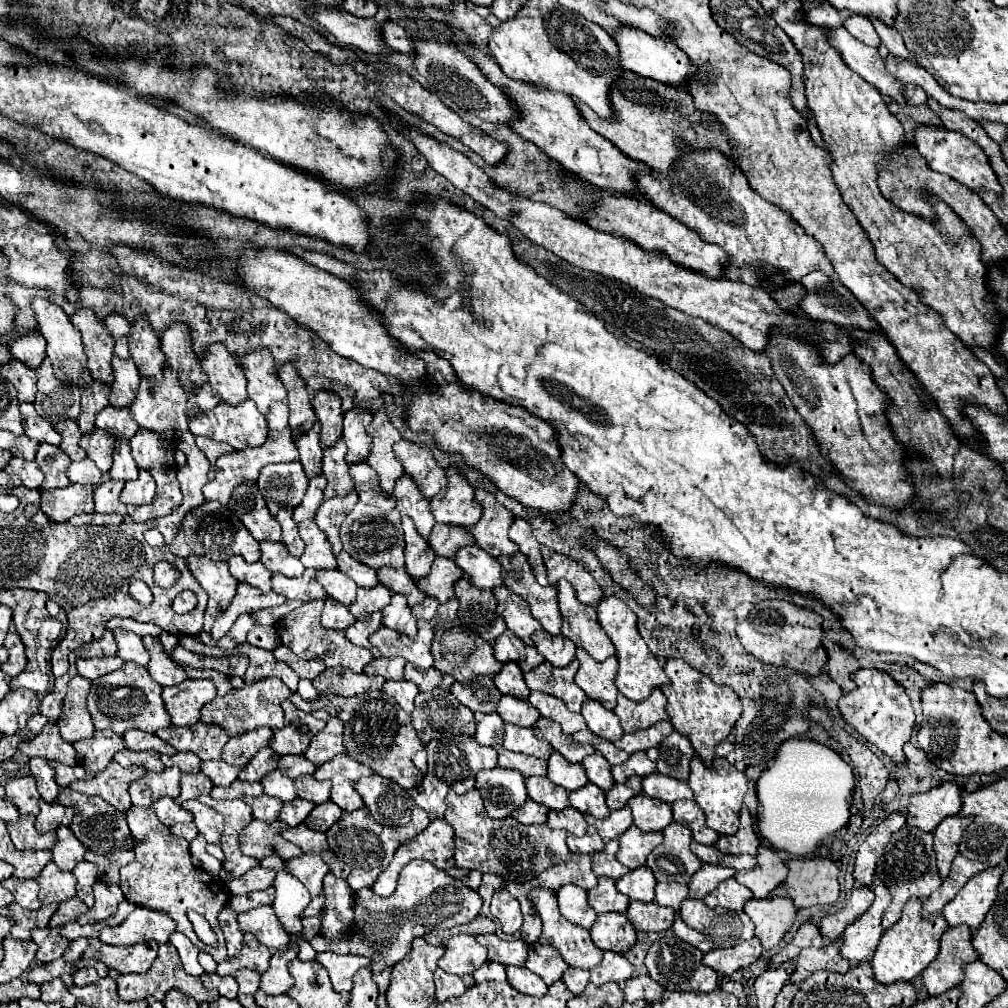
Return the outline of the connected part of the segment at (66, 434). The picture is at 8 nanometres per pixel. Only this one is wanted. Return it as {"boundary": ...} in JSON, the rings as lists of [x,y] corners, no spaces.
{"boundary":[[[63,420],[55,424],[55,430],[61,434],[61,448],[69,454],[71,460],[83,460],[87,454],[85,450],[79,448],[79,438],[81,438],[81,430],[73,420]]]}

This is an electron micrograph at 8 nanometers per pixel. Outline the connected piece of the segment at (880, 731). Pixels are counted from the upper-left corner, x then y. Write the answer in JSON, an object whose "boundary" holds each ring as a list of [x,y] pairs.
{"boundary":[[[861,668],[851,676],[851,680],[857,684],[857,688],[847,692],[839,700],[839,710],[843,718],[871,744],[875,744],[881,752],[885,752],[895,764],[903,764],[905,762],[903,744],[911,738],[915,728],[913,704],[905,694],[905,688],[899,682],[895,682],[887,672],[875,668]]]}

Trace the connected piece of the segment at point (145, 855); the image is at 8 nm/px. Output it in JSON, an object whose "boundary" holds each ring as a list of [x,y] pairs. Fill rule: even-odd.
{"boundary":[[[133,806],[127,812],[127,822],[129,822],[131,834],[133,836],[141,836],[141,844],[137,844],[137,848],[135,848],[135,856],[137,856],[135,862],[123,866],[121,872],[119,872],[121,874],[119,888],[121,888],[123,896],[127,900],[139,904],[139,906],[167,912],[175,920],[177,932],[183,932],[199,950],[207,950],[217,964],[227,960],[225,940],[223,940],[221,928],[217,924],[217,914],[229,902],[229,892],[227,892],[227,888],[223,888],[223,882],[219,878],[213,878],[205,870],[201,870],[201,868],[191,864],[189,842],[185,838],[173,836],[169,832],[169,828],[167,828],[167,832],[163,832],[165,826],[155,818],[155,812],[153,812],[151,806],[139,806],[139,808]],[[189,908],[197,910],[211,924],[213,932],[217,934],[217,942],[219,942],[215,948],[205,946],[197,938],[197,934],[193,932],[193,926],[191,926],[191,922],[187,918],[187,910]]]}

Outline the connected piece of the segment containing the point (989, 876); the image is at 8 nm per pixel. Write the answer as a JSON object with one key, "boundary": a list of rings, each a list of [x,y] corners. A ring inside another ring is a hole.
{"boundary":[[[993,866],[975,874],[943,908],[947,924],[949,926],[967,924],[971,930],[977,930],[985,918],[985,912],[993,906],[997,898],[1001,874],[1003,874],[1001,866]]]}

